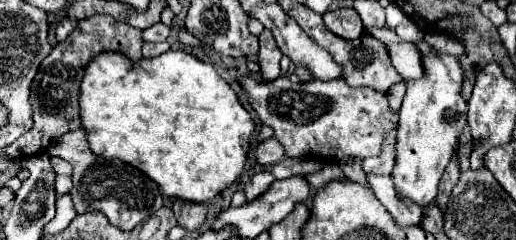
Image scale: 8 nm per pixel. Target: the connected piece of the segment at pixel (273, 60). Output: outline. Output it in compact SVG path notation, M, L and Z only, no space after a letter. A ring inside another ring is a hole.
M262 31L258 41L260 41L260 51L258 51L260 77L262 77L262 81L274 81L276 77L280 77L282 53L270 31Z

